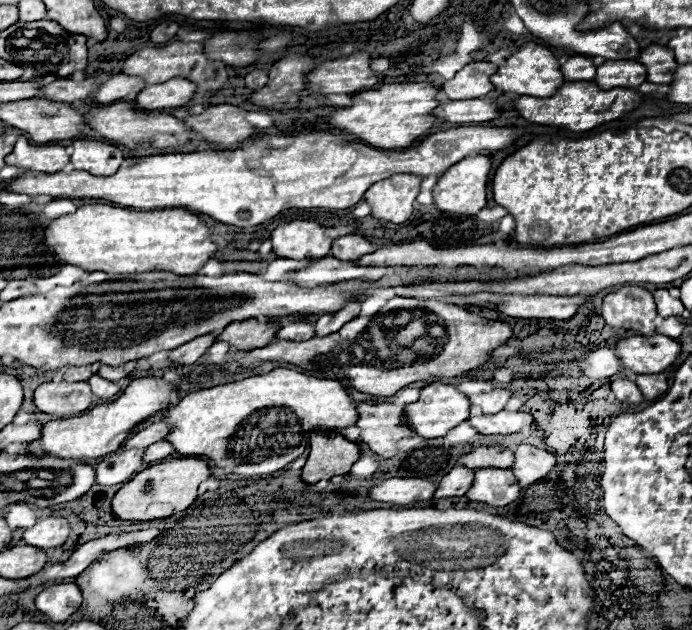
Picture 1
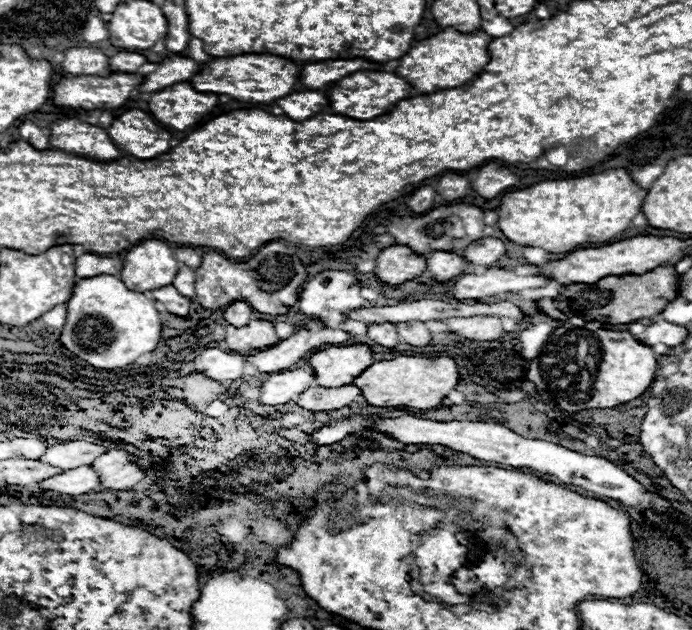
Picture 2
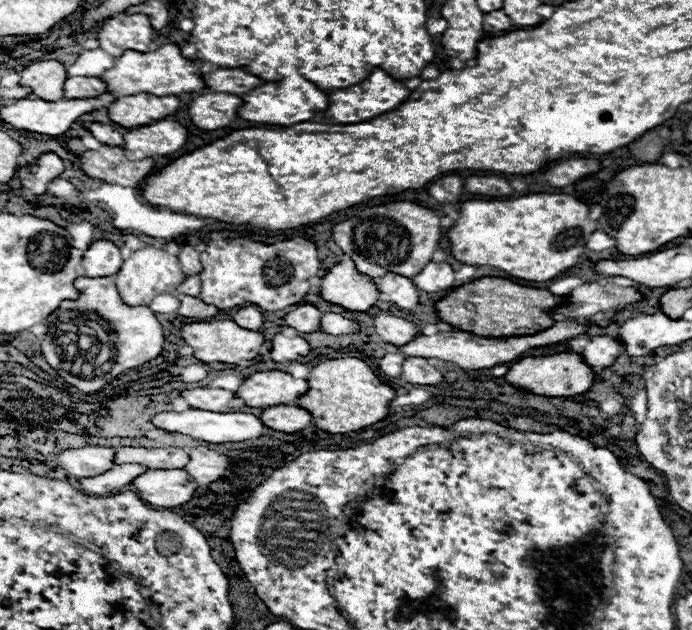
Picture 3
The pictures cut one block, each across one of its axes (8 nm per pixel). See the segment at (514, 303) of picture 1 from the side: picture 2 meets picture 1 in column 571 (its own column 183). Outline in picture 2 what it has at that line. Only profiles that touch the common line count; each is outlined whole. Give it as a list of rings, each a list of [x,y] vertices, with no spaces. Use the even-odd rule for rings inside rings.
[[[164,286],[160,290],[151,290],[144,292],[147,298],[162,302],[164,308],[174,314],[174,316],[180,316],[180,318],[186,318],[188,312],[190,312],[190,304],[192,300],[190,298],[184,298],[174,286]]]

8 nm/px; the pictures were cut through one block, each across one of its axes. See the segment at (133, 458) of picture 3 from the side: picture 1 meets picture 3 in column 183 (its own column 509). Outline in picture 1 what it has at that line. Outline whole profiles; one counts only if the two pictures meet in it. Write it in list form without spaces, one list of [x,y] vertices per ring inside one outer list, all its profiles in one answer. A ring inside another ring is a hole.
[[[480,446],[470,454],[464,454],[458,464],[466,468],[510,468],[514,464],[514,452],[502,446]]]

